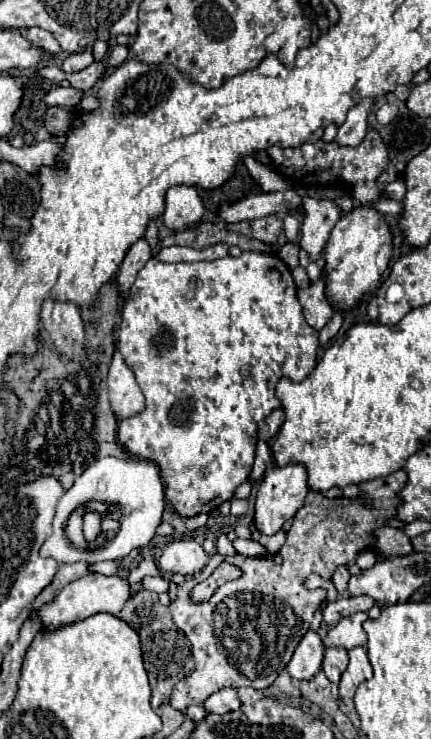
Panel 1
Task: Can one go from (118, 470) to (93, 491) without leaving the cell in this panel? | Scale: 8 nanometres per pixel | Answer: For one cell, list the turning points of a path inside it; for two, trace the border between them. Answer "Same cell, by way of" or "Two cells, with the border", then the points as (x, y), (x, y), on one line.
Same cell, by way of (97, 473)

